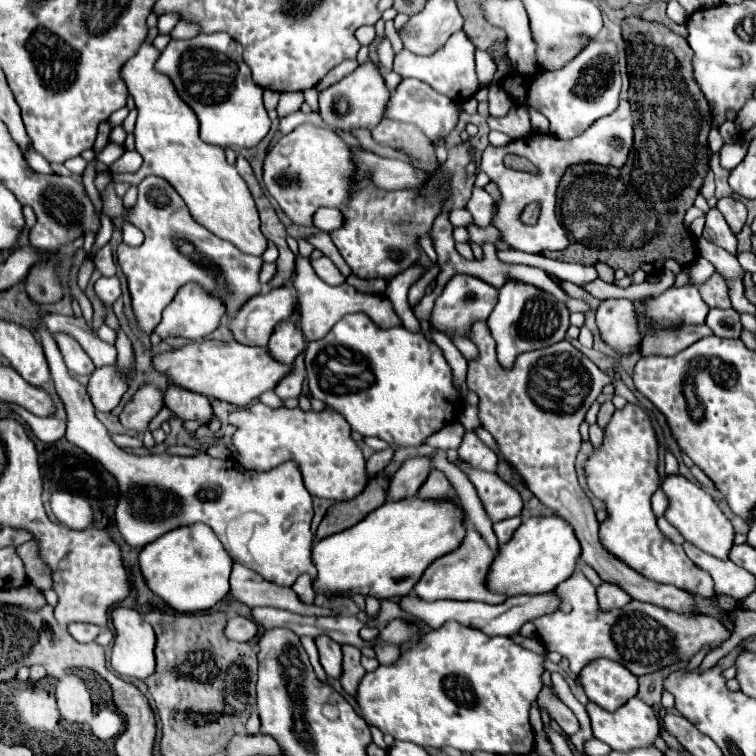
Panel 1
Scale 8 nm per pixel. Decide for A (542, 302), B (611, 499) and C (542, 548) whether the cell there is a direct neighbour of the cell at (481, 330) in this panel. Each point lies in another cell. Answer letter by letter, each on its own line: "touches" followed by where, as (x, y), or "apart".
A: touches (516, 355)
B: touches (634, 569)
C: touches (573, 530)

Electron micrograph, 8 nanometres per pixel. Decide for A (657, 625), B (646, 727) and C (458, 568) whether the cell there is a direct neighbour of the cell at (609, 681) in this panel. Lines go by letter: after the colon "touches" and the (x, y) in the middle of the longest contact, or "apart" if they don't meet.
A: touches (613, 661)
B: touches (614, 709)
C: apart

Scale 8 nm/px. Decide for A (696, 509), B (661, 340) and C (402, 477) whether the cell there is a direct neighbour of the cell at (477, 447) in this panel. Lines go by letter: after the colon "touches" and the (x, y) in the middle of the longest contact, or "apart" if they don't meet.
A: apart
B: apart
C: apart

